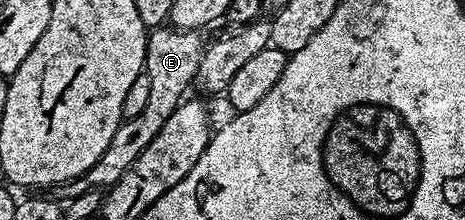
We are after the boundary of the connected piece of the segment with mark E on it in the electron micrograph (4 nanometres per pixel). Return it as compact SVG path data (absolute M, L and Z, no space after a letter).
M167 24L148 33L147 51L143 61L143 69L149 76L149 97L145 108L141 108L137 116L126 119L117 128L117 132L113 132L109 148L105 148L105 152L97 160L97 164L93 164L93 168L89 168L82 176L73 178L70 182L58 182L56 186L50 187L50 197L60 204L65 204L71 198L81 196L83 192L113 187L117 180L121 180L121 176L125 176L125 172L134 164L137 156L141 156L141 152L149 148L153 136L161 132L165 120L169 120L169 116L173 116L173 112L177 112L177 108L188 97L187 89L192 89L197 68L205 53L203 36L198 30L176 30Z

